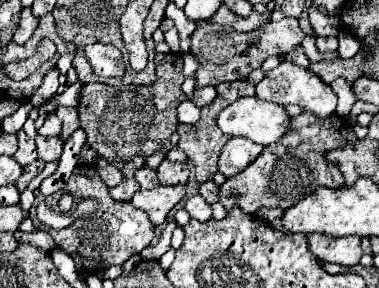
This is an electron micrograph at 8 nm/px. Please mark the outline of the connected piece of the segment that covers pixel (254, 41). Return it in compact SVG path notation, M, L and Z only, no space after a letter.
M282 18L280 22L270 22L264 28L240 34L226 26L216 26L202 22L190 36L190 54L200 62L200 70L195 75L195 86L218 86L222 82L234 82L248 76L252 70L260 68L268 56L288 54L304 38L304 32L296 18Z

